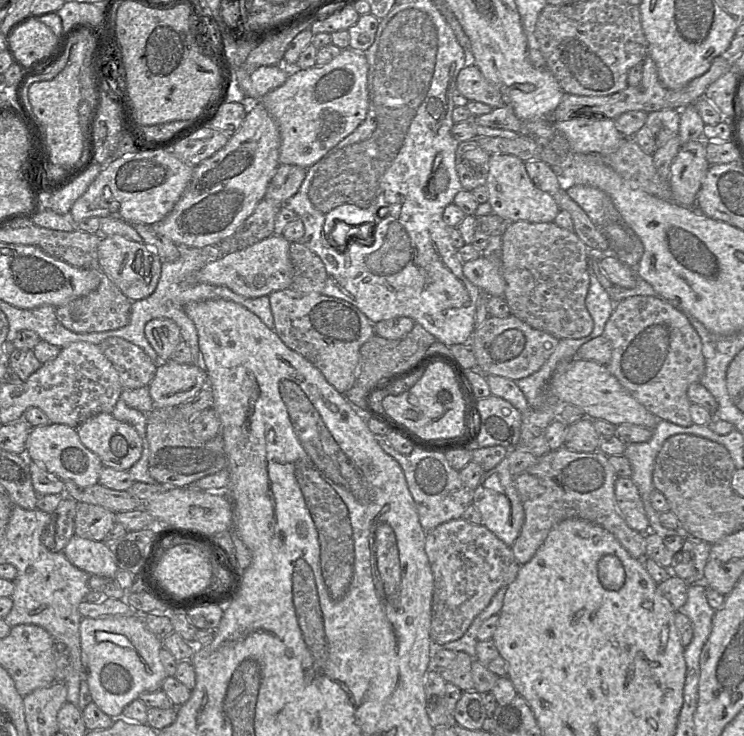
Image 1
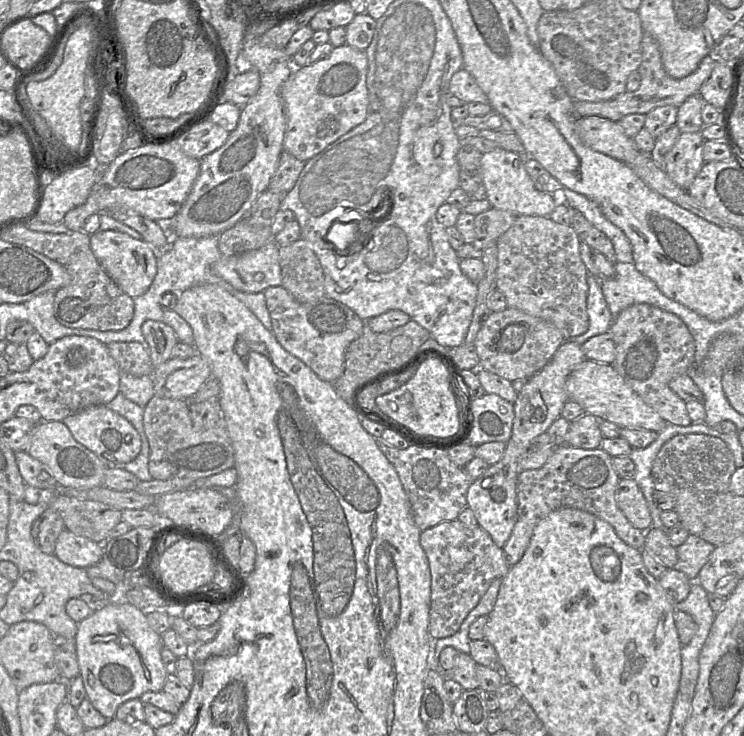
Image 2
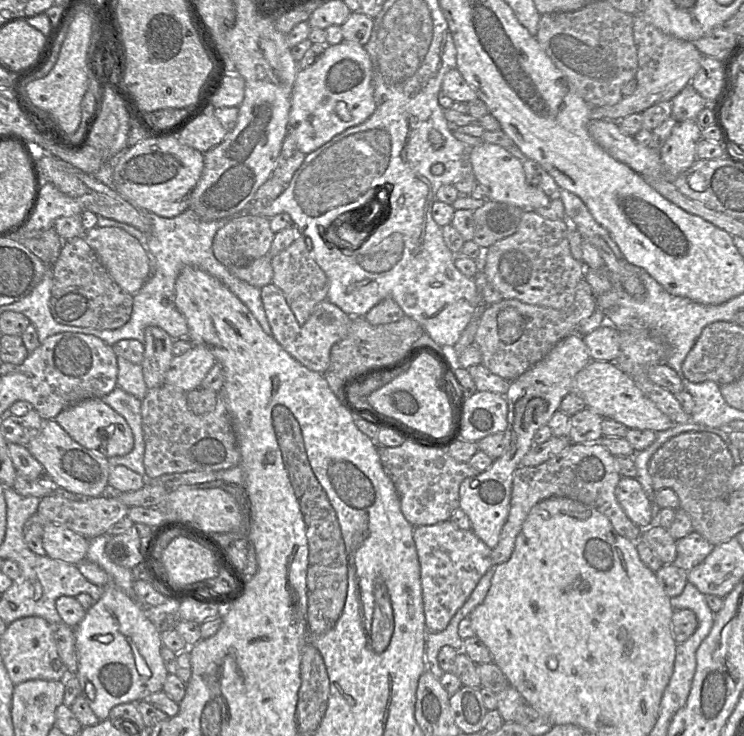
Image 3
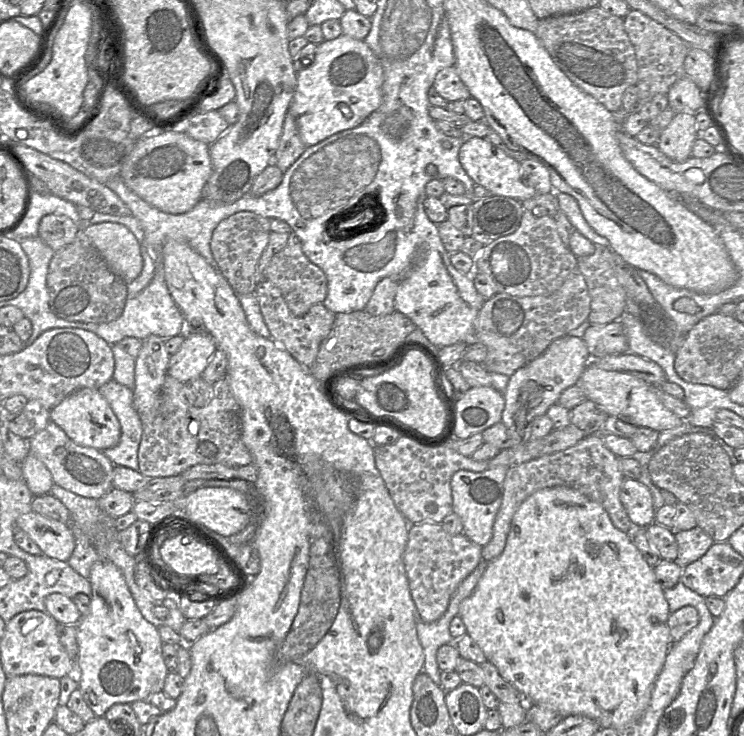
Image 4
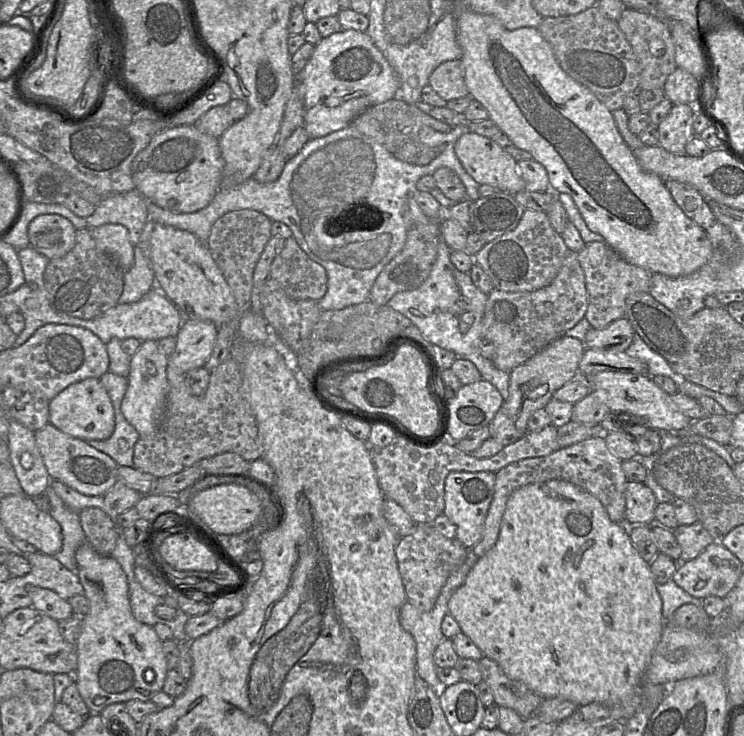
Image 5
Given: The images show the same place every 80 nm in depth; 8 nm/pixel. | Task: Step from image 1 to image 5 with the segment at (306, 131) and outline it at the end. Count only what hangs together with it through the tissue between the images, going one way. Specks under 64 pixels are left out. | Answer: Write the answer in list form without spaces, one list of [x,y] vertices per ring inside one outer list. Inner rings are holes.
[[[344,30],[323,38],[305,68],[296,75],[310,139],[344,129],[369,107],[394,98],[400,79],[366,32]]]

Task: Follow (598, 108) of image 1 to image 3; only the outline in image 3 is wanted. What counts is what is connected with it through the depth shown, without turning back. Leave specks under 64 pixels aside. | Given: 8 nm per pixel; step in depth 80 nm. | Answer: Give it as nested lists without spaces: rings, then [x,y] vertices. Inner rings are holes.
[[[641,12],[633,14],[633,38],[637,47],[638,68],[635,75],[637,88],[630,96],[624,96],[615,105],[592,107],[592,119],[607,119],[619,122],[630,114],[642,113],[654,104],[663,101],[671,101],[691,81],[700,67],[703,55],[696,49],[693,42],[684,41],[663,33],[657,27],[649,23]]]

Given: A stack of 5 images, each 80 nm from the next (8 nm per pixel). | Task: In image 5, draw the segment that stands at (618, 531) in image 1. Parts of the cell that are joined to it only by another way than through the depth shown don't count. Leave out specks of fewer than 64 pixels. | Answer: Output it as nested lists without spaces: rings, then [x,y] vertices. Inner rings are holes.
[[[597,434],[585,440],[540,457],[526,458],[508,464],[495,473],[495,489],[488,509],[481,540],[471,548],[477,556],[482,557],[496,543],[499,535],[503,513],[510,495],[518,488],[549,480],[564,480],[595,496],[605,508],[609,518],[617,524],[625,524],[625,487],[626,476],[620,460],[607,447],[603,434]]]

